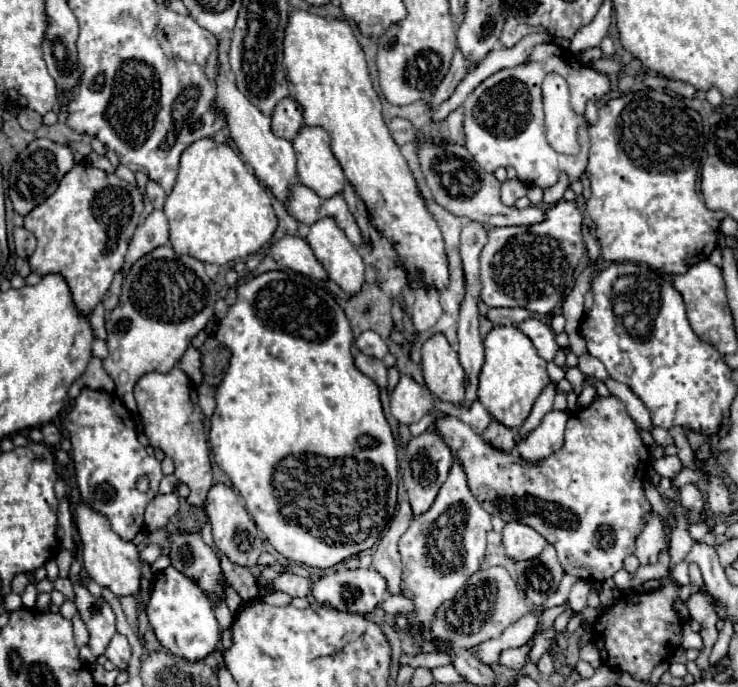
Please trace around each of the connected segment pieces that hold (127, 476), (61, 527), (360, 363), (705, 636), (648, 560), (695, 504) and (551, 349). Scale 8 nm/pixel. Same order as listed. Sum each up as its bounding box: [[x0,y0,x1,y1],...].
[[64,389,162,541],[58,497,74,551],[356,353,388,387],[688,593,718,671],[636,513,666,565],[678,485,704,511],[518,319,558,361]]

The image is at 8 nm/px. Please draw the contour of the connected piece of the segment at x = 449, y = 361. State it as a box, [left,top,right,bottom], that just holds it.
[422,333,464,405]

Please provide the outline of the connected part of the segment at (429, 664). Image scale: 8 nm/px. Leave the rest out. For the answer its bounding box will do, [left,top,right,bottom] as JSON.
[400,651,452,669]

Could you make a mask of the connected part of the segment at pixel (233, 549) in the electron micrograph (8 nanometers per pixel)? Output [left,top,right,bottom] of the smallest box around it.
[206,485,262,567]

